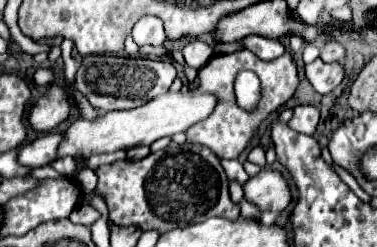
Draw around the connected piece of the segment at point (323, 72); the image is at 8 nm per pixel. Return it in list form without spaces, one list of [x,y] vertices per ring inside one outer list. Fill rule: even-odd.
[[[317,58],[315,62],[311,62],[311,64],[305,66],[305,76],[307,76],[307,80],[311,82],[311,86],[319,94],[329,94],[345,78],[345,68],[339,62],[327,64],[321,58]]]

